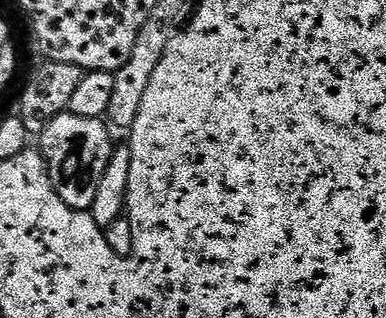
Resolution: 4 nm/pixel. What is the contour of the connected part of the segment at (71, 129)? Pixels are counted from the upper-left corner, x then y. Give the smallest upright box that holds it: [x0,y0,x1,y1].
[37,112,113,211]

